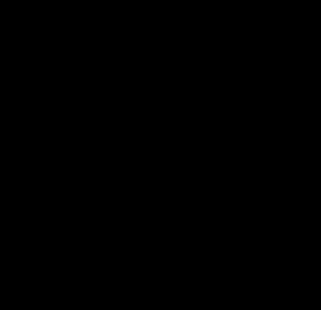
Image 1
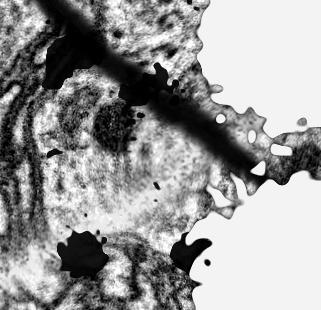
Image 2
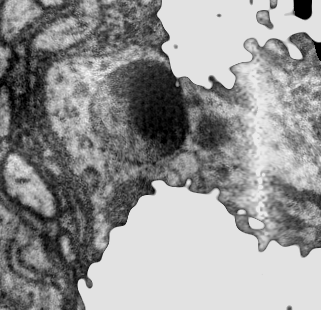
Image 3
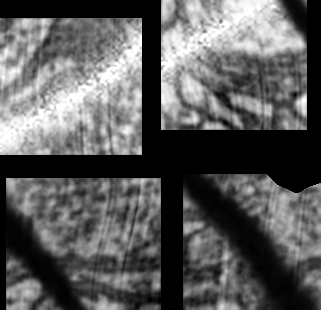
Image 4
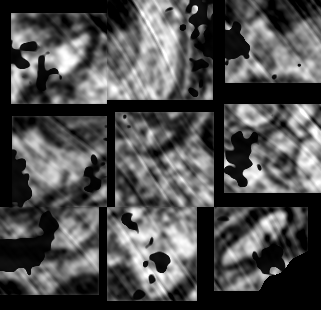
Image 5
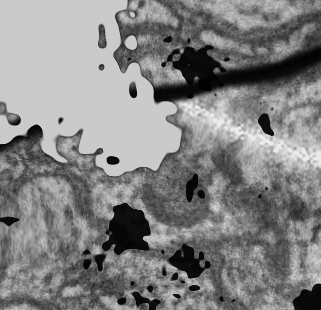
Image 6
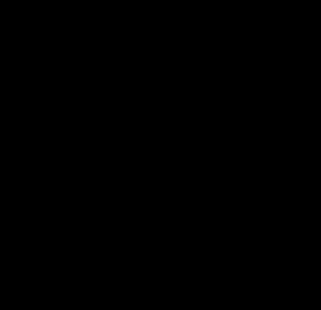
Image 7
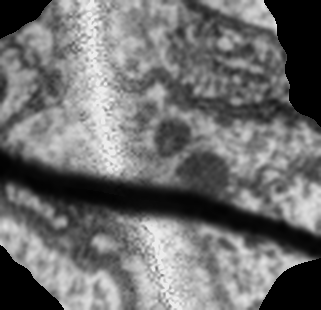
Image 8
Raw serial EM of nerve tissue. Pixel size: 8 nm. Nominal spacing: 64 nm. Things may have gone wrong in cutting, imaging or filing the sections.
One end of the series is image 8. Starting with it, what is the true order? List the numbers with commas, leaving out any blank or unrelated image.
8, 2, 6, 5, 3, 4

